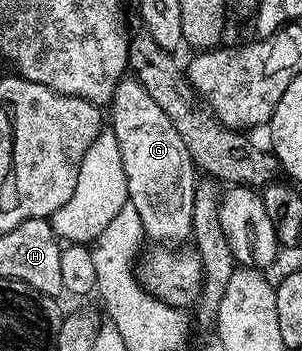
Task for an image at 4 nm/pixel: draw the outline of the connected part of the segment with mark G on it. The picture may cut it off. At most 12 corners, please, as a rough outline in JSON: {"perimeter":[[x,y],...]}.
{"perimeter":[[135,78],[109,103],[144,235],[192,235],[197,169]]}

